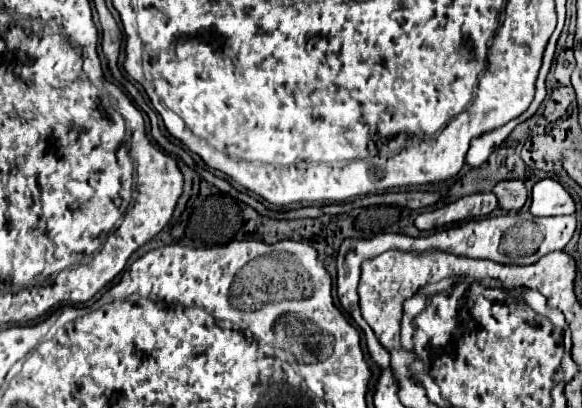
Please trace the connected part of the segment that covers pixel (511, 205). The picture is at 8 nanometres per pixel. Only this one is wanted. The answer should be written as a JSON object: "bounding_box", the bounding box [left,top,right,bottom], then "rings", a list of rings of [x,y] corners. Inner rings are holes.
{"bounding_box":[493,180,527,210],"rings":[[[501,180],[493,192],[499,198],[499,206],[503,210],[521,210],[527,202],[527,188],[523,180]]]}

